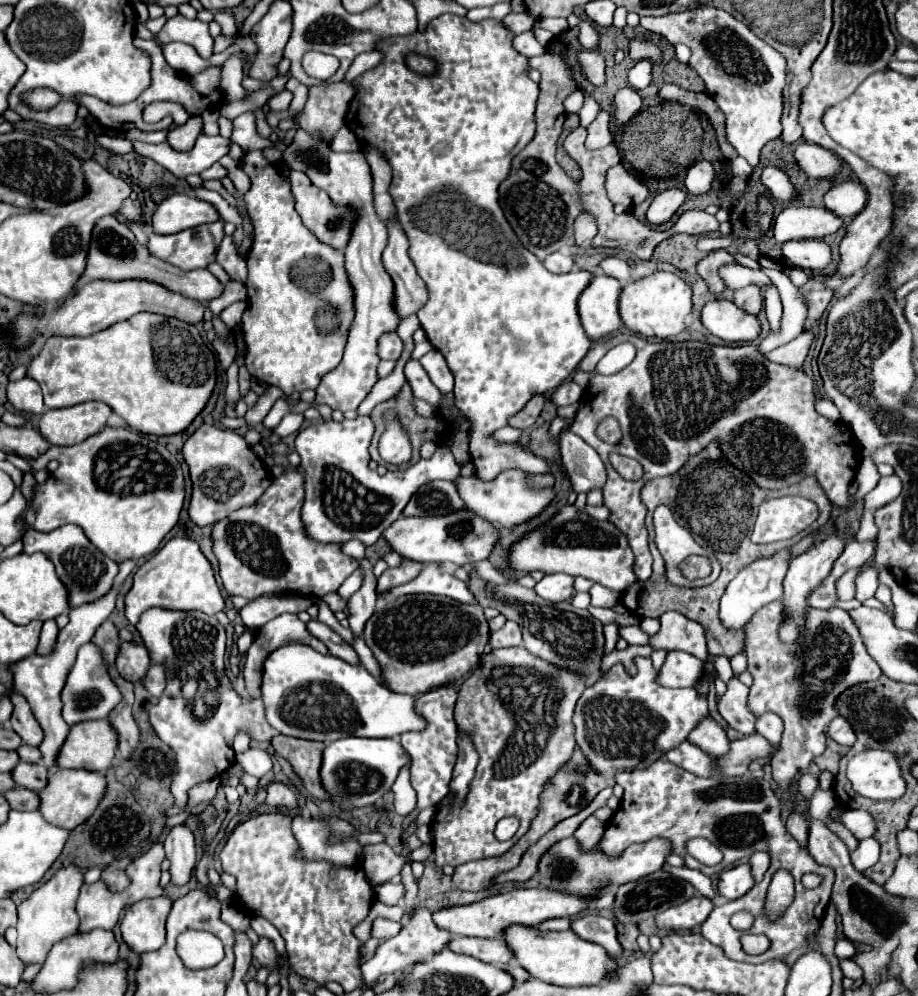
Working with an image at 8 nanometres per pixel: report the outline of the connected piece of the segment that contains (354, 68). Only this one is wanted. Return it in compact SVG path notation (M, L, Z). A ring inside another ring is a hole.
M378 51L360 53L360 57L356 57L356 59L354 59L354 63L350 65L350 69L346 71L344 81L352 81L352 79L356 79L356 77L358 77L358 75L362 75L364 71L372 69L374 65L378 65L378 63L380 63L380 59L382 59L382 53L378 53Z

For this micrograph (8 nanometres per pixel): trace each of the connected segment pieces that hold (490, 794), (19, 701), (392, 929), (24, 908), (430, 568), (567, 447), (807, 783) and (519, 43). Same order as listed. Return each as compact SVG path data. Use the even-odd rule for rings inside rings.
M522 647L494 649L488 655L482 655L480 665L460 685L458 699L454 705L456 727L460 733L470 733L472 745L478 753L476 775L470 781L468 795L460 807L454 809L450 807L450 799L442 799L436 809L436 815L430 823L430 827L434 829L432 849L436 855L436 867L458 867L468 861L478 861L506 853L530 829L532 819L538 815L540 793L544 791L544 785L572 759L576 747L572 715L582 691L582 677L576 677L574 673L564 673L554 665L548 665L546 661L532 657L532 653L528 653ZM508 815L516 815L520 819L520 829L510 841L500 843L494 837L494 829L496 823Z
M12 691L8 697L10 697L12 705L14 705L14 713L12 713L12 717L10 717L10 723L12 723L14 731L22 737L22 741L24 741L26 745L38 747L38 745L42 743L42 739L44 739L44 731L42 731L42 727L38 725L38 721L34 719L28 701L26 701L22 695L14 693L14 691Z
M376 919L374 927L372 927L372 937L390 939L390 937L398 935L400 929L402 929L400 923L394 923L394 921L388 921L388 919Z
M60 869L54 873L50 881L38 887L20 907L18 907L18 939L16 939L16 955L24 965L44 963L48 951L54 943L76 933L76 897L84 883L80 869Z
M428 563L422 573L398 587L392 587L388 591L388 597L402 597L402 595L418 595L418 593L428 593L428 595L448 595L456 601L464 603L476 603L472 593L468 593L468 585L454 575L446 573L440 563Z
M564 429L560 437L560 453L576 493L588 493L604 487L606 469L600 461L600 455L568 429Z
M803 772L798 780L799 791L807 798L810 799L818 786L818 781L810 773Z
M536 21L536 25L530 29L530 31L524 31L524 33L520 33L520 35L516 35L514 37L514 47L518 49L518 53L522 53L522 55L526 55L526 57L534 57L534 55L538 55L540 51L544 51L544 47L536 41L536 37L534 37L534 29L538 27L538 21Z

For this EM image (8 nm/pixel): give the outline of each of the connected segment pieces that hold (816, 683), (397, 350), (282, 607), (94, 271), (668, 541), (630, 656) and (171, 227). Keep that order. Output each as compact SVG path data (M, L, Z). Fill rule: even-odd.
M774 601L760 609L752 621L746 625L746 657L748 657L748 671L754 677L754 685L750 687L750 709L760 717L766 711L774 711L784 721L784 735L782 735L782 751L772 755L772 775L780 787L792 787L798 779L800 771L808 769L810 761L824 751L826 741L826 725L838 715L834 709L836 697L848 689L848 685L874 681L882 675L878 663L868 655L862 635L854 623L854 619L844 609L810 609L808 611L808 625L804 625L804 633L796 645L780 645L776 637L776 629L780 627L780 613L784 613L780 601Z
M384 333L378 339L378 355L380 355L380 359L392 359L394 361L394 359L400 357L402 349L404 349L404 343L396 333Z
M258 597L240 609L242 623L254 633L282 613L300 613L312 605L306 597Z
M106 215L96 223L96 229L92 233L92 241L90 241L90 251L88 251L88 265L84 271L84 277L80 279L78 287L88 283L88 281L96 281L96 279L104 279L104 281L126 281L126 279L142 279L142 281L150 281L150 283L158 283L164 289L172 291L172 293L180 293L184 297L196 299L202 305L208 305L212 299L220 297L224 287L220 283L216 283L216 277L212 277L212 273L208 269L192 269L192 271L182 271L174 265L170 265L168 261L162 261L158 257L154 257L144 245L140 245L134 239L134 233L118 223L114 217Z
M660 505L654 511L654 527L656 527L656 547L662 553L662 559L666 563L666 577L668 581L676 583L676 585L686 585L686 587L702 587L709 585L714 581L712 573L720 573L720 563L714 559L712 552L712 572L703 579L690 581L680 573L678 565L690 557L690 555L698 555L698 543L694 541L692 533L688 529L684 529L682 525L676 523L672 509Z
M628 645L628 649L615 649L610 654L604 655L601 663L601 673L604 674L612 665L620 662L624 665L628 673L634 676L637 673L636 666L633 663L634 657L650 657L652 647L650 645Z
M180 193L180 195L166 197L158 205L152 217L152 227L156 233L168 235L168 233L178 233L196 225L214 223L218 219L220 215L212 203Z

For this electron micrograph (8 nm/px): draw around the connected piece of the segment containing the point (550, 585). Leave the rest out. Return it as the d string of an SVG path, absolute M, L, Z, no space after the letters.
M552 573L552 575L544 575L534 591L552 603L560 603L560 601L568 601L574 595L574 577L564 575L564 573Z

